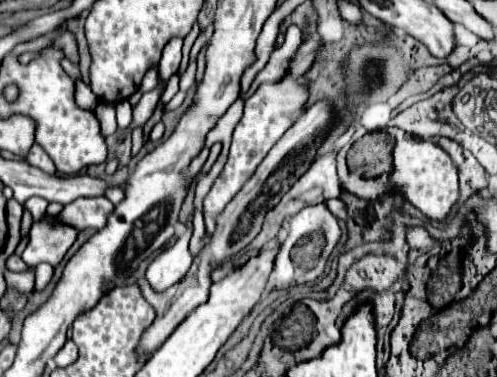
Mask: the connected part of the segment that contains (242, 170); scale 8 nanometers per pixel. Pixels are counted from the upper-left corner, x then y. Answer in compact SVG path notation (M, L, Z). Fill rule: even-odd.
M298 53L288 65L290 73L286 75L286 79L282 79L276 85L264 83L256 89L256 93L252 97L246 99L244 115L232 135L228 161L226 161L222 173L218 175L218 179L214 181L210 193L204 197L204 219L206 219L208 235L212 235L212 229L216 223L214 221L216 213L220 213L220 209L224 209L224 205L228 205L228 201L232 201L232 197L240 191L240 185L244 185L244 181L248 181L248 177L256 171L256 165L260 165L260 161L266 157L268 149L272 149L272 145L286 133L286 129L292 125L292 115L302 111L302 107L308 99L308 89L302 85L296 85L294 81L300 77L306 77L308 69L312 67L312 61L314 61L314 53L308 53L308 55Z

